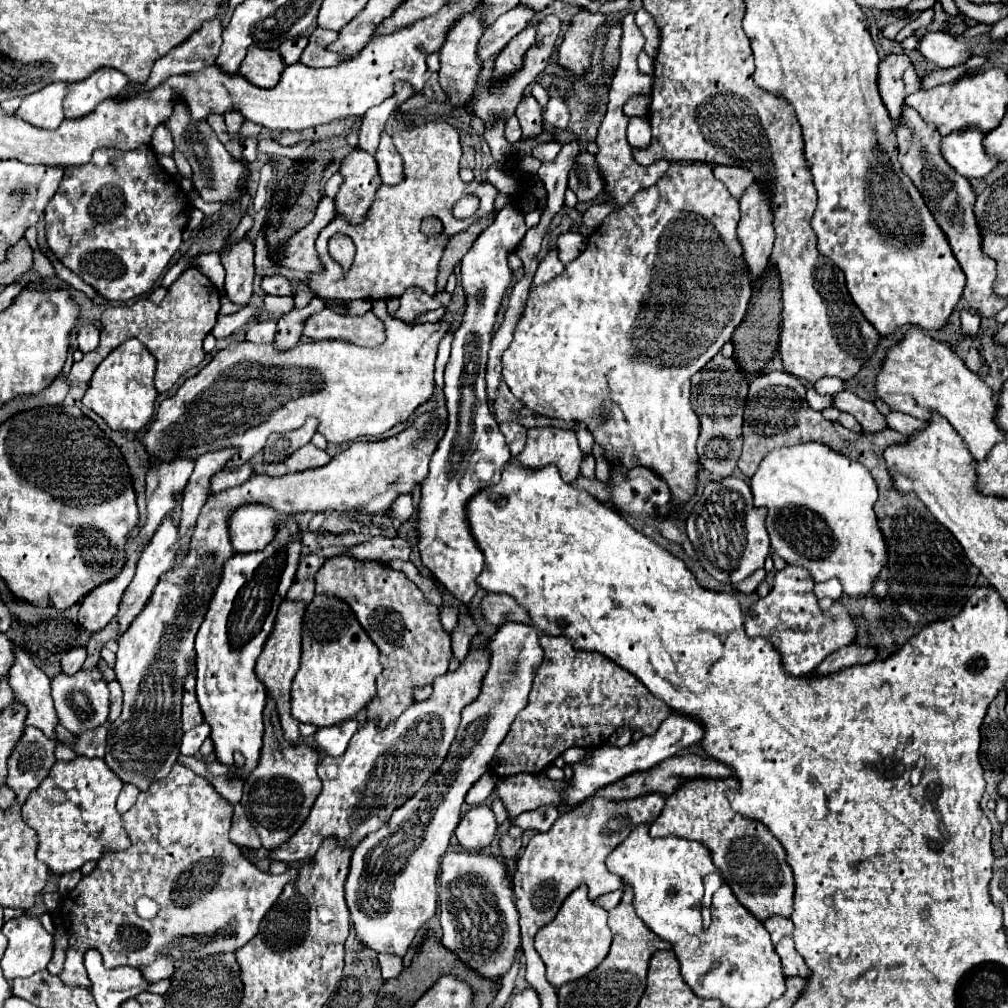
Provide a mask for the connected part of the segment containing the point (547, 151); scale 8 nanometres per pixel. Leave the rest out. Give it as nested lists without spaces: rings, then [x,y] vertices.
[[[549,141],[549,143],[541,143],[537,147],[533,147],[531,155],[537,157],[539,161],[553,161],[557,157],[557,153],[561,151],[561,143],[557,141]]]

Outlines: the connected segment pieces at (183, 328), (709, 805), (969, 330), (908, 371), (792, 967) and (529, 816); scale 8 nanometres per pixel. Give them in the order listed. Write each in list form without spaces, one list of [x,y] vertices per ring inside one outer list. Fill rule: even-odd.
[[[195,267],[187,269],[169,289],[165,299],[155,305],[147,297],[133,301],[131,305],[121,307],[107,307],[103,311],[101,323],[101,341],[99,347],[87,353],[79,363],[73,363],[71,381],[91,381],[93,371],[97,365],[119,347],[125,339],[135,337],[147,345],[147,349],[157,359],[157,373],[155,373],[155,387],[159,393],[167,393],[191,367],[197,367],[205,359],[203,339],[215,327],[219,315],[219,291],[215,285]]]
[[[689,779],[665,799],[661,815],[651,823],[651,837],[675,835],[703,843],[713,853],[713,863],[733,895],[759,921],[773,915],[791,917],[793,913],[793,873],[785,861],[783,845],[759,821],[745,819],[729,807],[725,791],[715,785],[719,779]]]
[[[962,310],[960,313],[960,319],[961,319],[961,331],[966,335],[975,337],[980,328],[981,318],[980,322],[978,322],[977,315],[971,314],[966,310]]]
[[[909,329],[905,339],[889,349],[875,387],[893,411],[909,413],[921,421],[929,421],[931,413],[945,417],[979,461],[987,457],[993,445],[1005,439],[1005,431],[995,423],[999,405],[993,401],[993,391],[963,363],[953,347],[931,339],[921,329]]]
[[[783,937],[777,945],[775,951],[781,957],[781,965],[783,965],[783,973],[787,977],[809,977],[809,967],[805,965],[805,961],[801,959],[801,955],[795,951],[793,947],[793,939],[791,937]]]
[[[542,806],[535,810],[525,811],[519,817],[515,817],[515,823],[527,831],[527,829],[535,829],[535,831],[549,831],[551,825],[555,823],[560,812],[552,806]]]

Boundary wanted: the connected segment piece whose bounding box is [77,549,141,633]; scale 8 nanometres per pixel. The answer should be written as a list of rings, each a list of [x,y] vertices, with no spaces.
[[[137,549],[135,555],[127,557],[127,563],[125,563],[121,575],[117,575],[117,579],[111,579],[109,583],[103,583],[101,587],[93,589],[81,601],[81,609],[77,613],[77,623],[81,625],[83,631],[99,633],[117,615],[121,597],[135,575],[135,563],[139,557],[141,557],[141,549]]]

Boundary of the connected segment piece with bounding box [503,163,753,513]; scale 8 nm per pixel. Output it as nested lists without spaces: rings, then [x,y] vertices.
[[[671,163],[667,173],[653,187],[637,191],[637,195],[633,195],[629,205],[615,209],[603,219],[603,223],[587,237],[589,239],[587,249],[569,265],[565,265],[561,275],[551,279],[547,285],[529,289],[527,305],[513,331],[513,341],[509,349],[503,353],[503,381],[523,405],[527,405],[531,411],[539,415],[585,423],[591,435],[595,437],[595,443],[603,447],[605,459],[611,465],[621,465],[623,469],[633,469],[637,465],[649,467],[669,485],[673,497],[673,513],[681,511],[685,503],[695,495],[697,477],[701,471],[699,455],[695,451],[695,443],[699,437],[699,417],[691,409],[689,379],[709,359],[713,359],[713,355],[717,355],[721,347],[731,339],[733,331],[743,321],[751,299],[753,285],[751,285],[751,275],[747,273],[747,265],[743,261],[743,247],[735,231],[737,223],[739,223],[739,201],[733,195],[729,195],[729,191],[725,191],[725,187],[713,177],[711,165]]]

